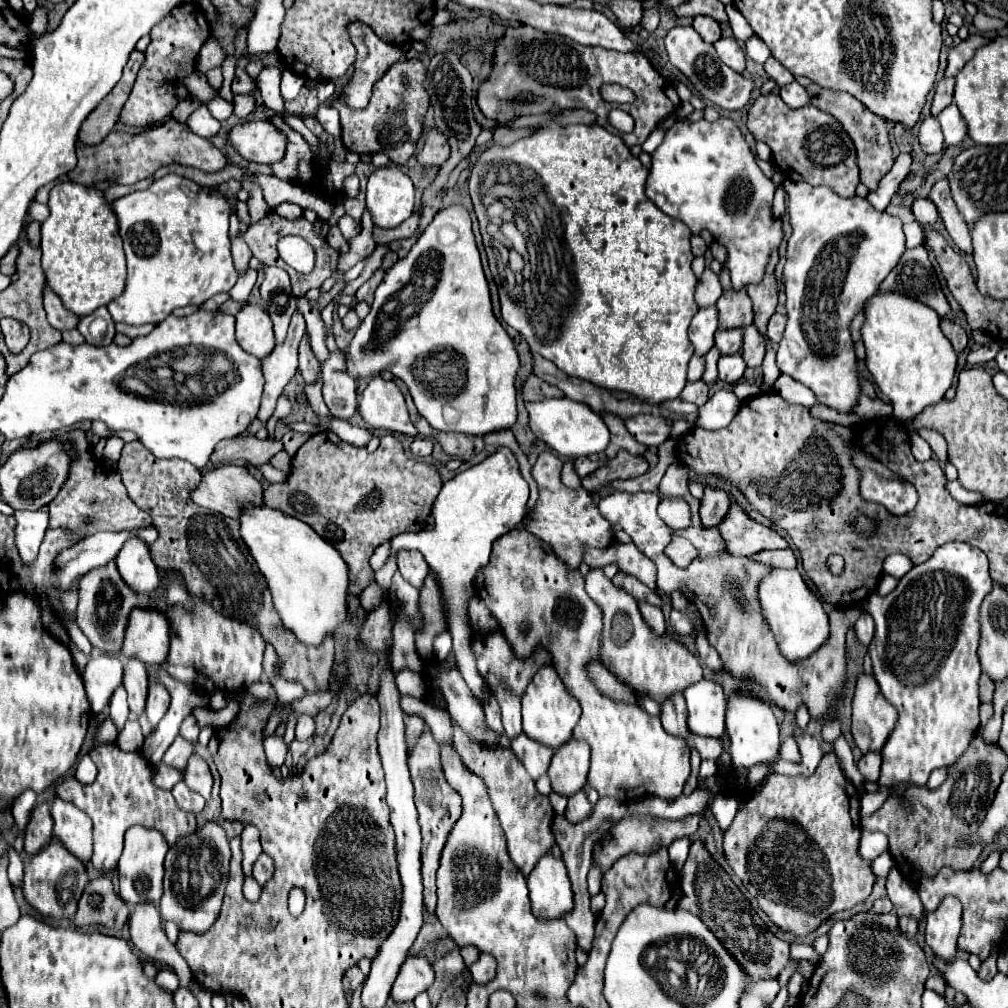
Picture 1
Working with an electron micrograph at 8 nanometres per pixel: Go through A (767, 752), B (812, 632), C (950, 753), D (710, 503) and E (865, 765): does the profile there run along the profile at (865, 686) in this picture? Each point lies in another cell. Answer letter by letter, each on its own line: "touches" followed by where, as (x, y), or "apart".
A: apart
B: apart
C: touches (889, 703)
D: apart
E: touches (872, 750)

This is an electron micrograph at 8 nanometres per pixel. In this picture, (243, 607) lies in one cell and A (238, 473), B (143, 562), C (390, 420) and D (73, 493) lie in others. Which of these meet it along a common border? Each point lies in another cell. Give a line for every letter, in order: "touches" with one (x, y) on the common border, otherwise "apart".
A: touches (208, 508)
B: touches (152, 559)
C: apart
D: touches (131, 498)

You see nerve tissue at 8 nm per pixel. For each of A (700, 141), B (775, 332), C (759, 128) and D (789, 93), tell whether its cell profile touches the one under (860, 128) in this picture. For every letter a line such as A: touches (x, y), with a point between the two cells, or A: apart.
A: apart
B: apart
C: touches (847, 135)
D: touches (805, 89)

